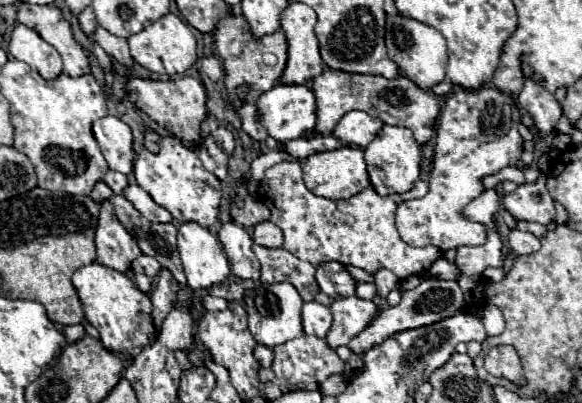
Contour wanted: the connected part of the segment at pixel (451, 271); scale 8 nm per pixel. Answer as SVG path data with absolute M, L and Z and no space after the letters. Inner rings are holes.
M439 258L437 262L433 262L433 266L427 270L427 274L431 278L441 278L441 280L457 280L459 278L459 268L451 262L447 262L445 258Z

